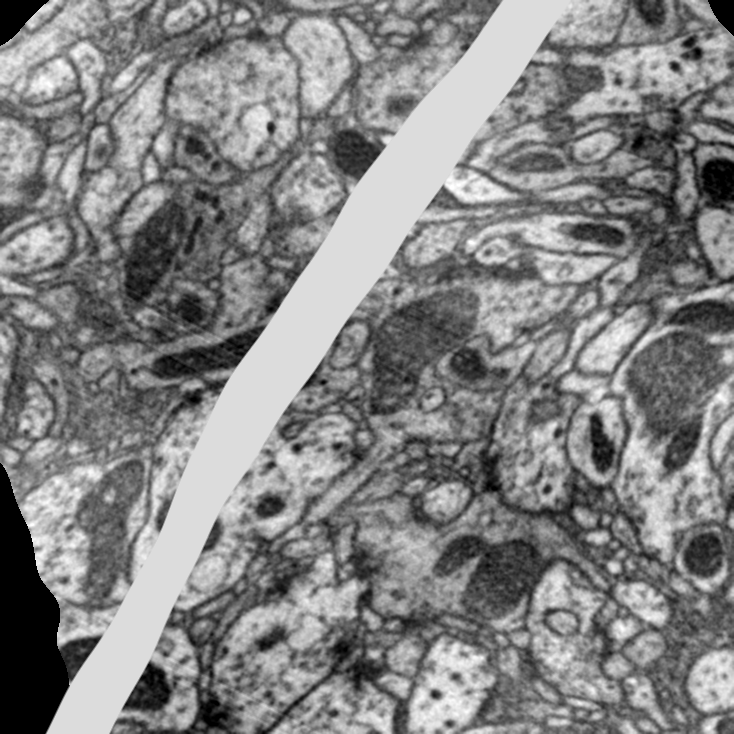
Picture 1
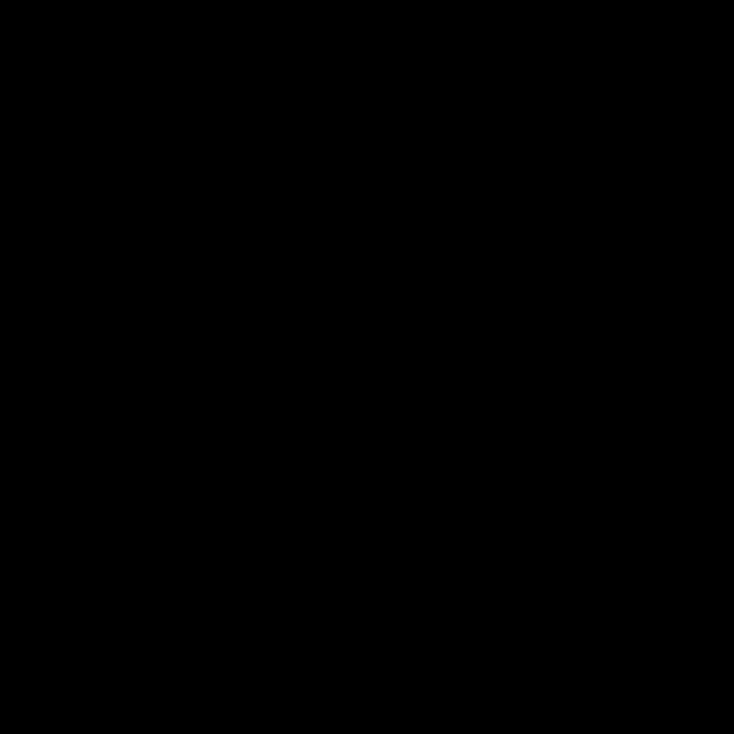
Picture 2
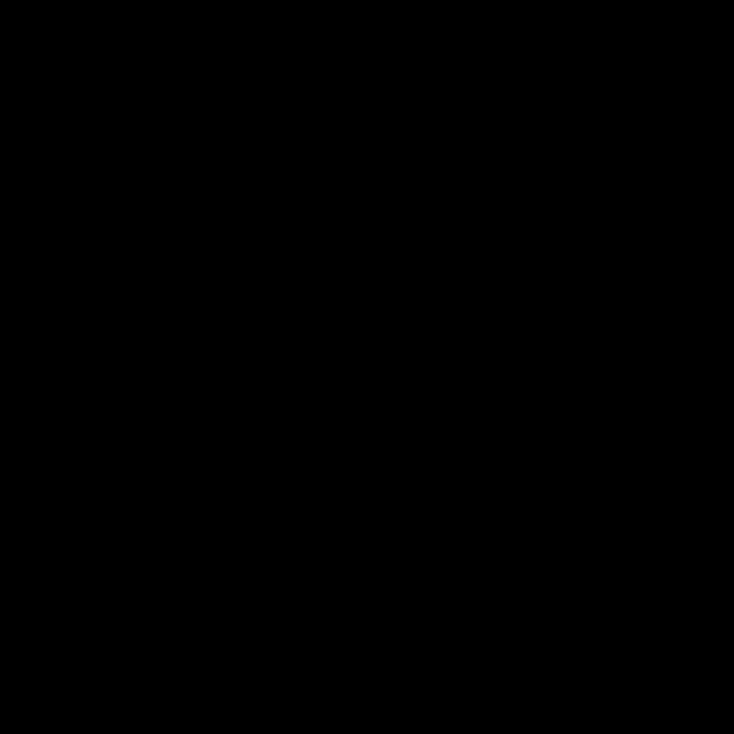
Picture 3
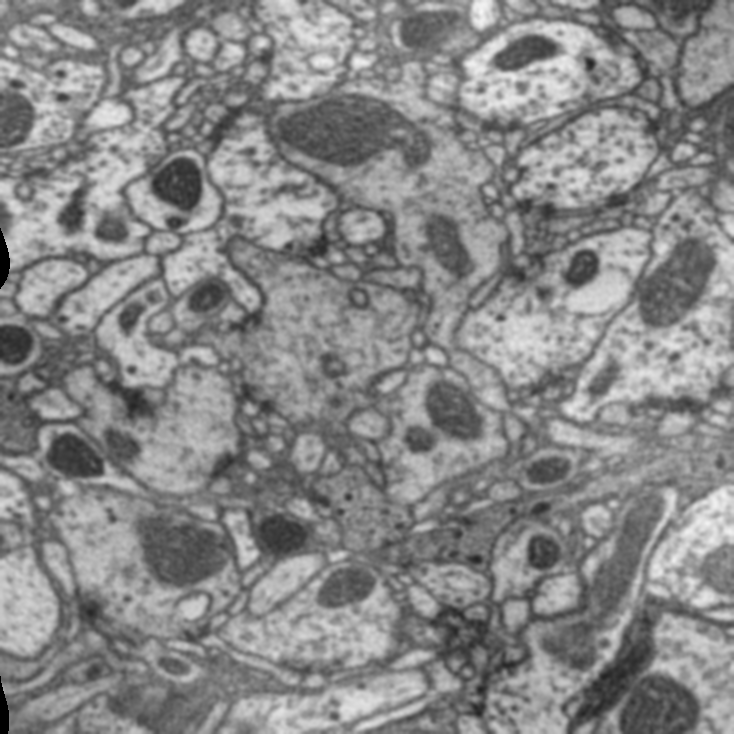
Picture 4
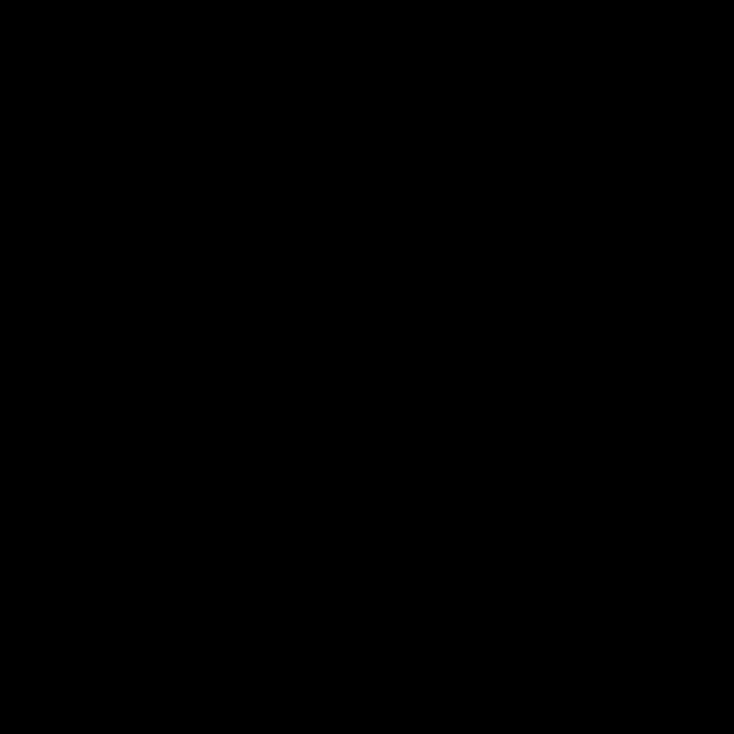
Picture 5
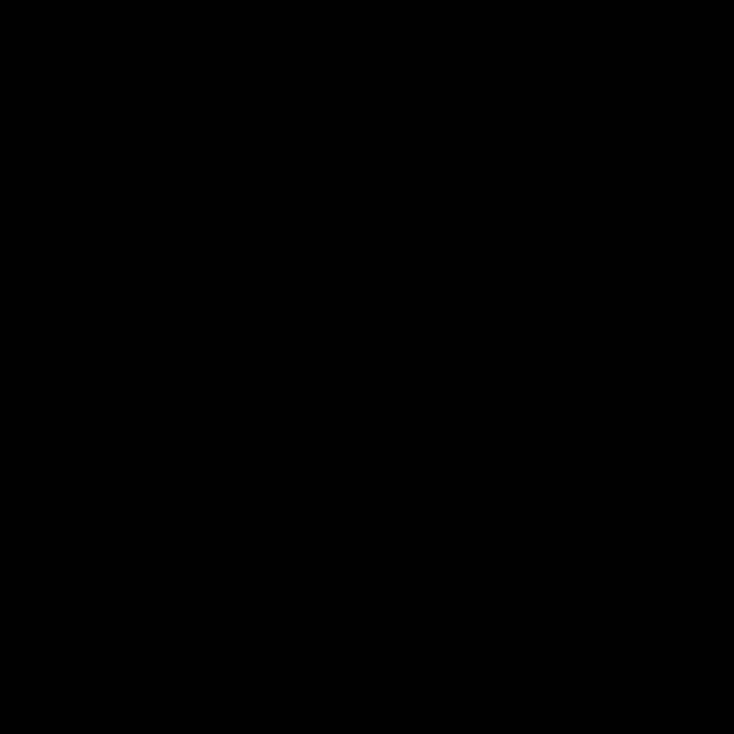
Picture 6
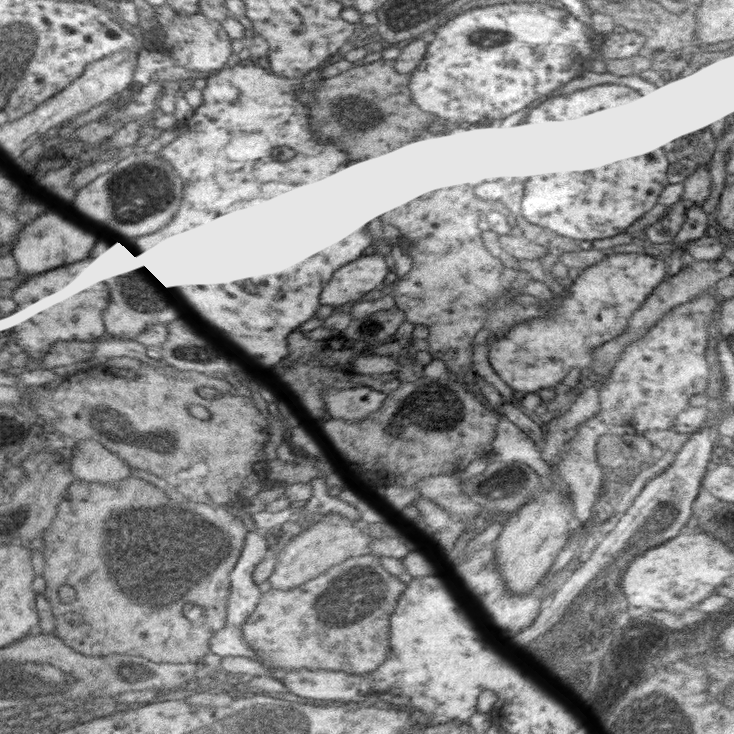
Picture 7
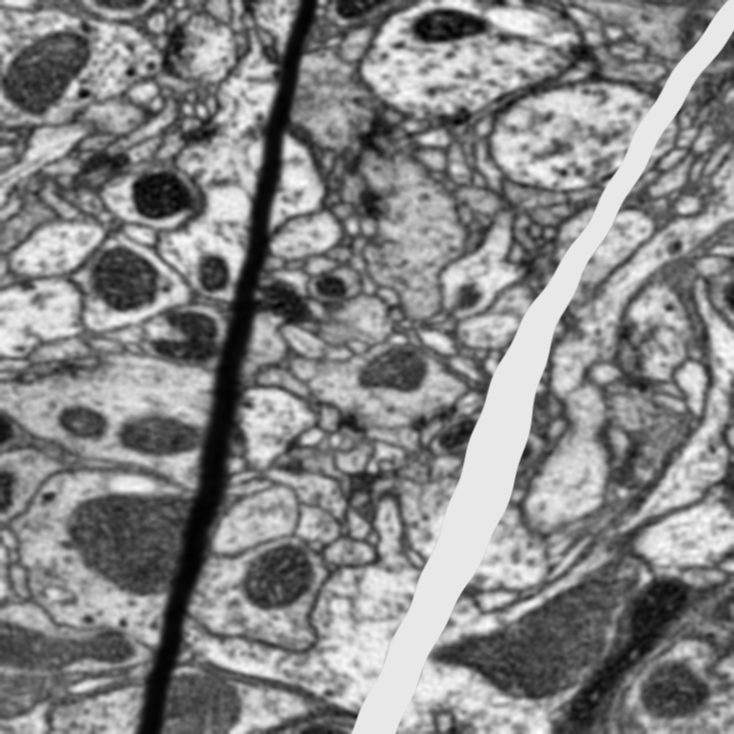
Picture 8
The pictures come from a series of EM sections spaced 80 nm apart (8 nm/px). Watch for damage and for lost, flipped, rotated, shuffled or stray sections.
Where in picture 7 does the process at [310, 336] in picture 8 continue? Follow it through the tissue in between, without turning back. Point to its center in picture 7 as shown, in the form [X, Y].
[357, 403]

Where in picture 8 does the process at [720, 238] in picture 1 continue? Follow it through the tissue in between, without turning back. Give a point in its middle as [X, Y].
[58, 249]

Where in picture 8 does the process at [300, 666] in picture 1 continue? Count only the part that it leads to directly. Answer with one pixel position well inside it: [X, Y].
[571, 139]

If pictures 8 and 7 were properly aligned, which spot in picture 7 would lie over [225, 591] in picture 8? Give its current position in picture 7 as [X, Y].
[290, 617]

